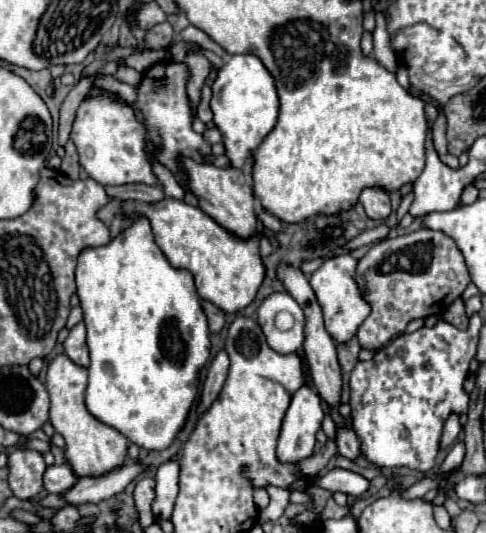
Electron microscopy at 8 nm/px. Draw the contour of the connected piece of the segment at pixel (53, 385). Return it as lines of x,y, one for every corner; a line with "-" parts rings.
57,355
47,367
47,391
51,397
49,421
57,433
65,439
65,459
77,477
101,477
109,471
123,467
127,459
129,439
117,429
107,427
95,419
85,407
85,389
87,389
87,369
77,367
67,355

